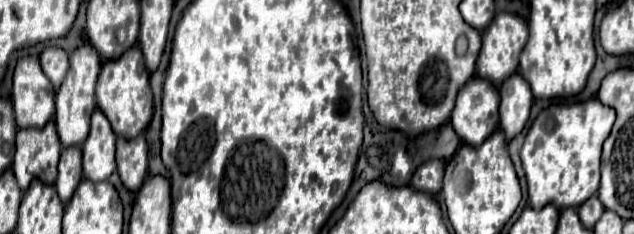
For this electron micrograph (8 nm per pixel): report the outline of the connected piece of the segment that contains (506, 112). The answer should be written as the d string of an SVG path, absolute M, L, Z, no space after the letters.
M520 74L510 76L500 86L500 130L504 132L506 140L512 140L524 130L532 102L534 98L528 82Z

